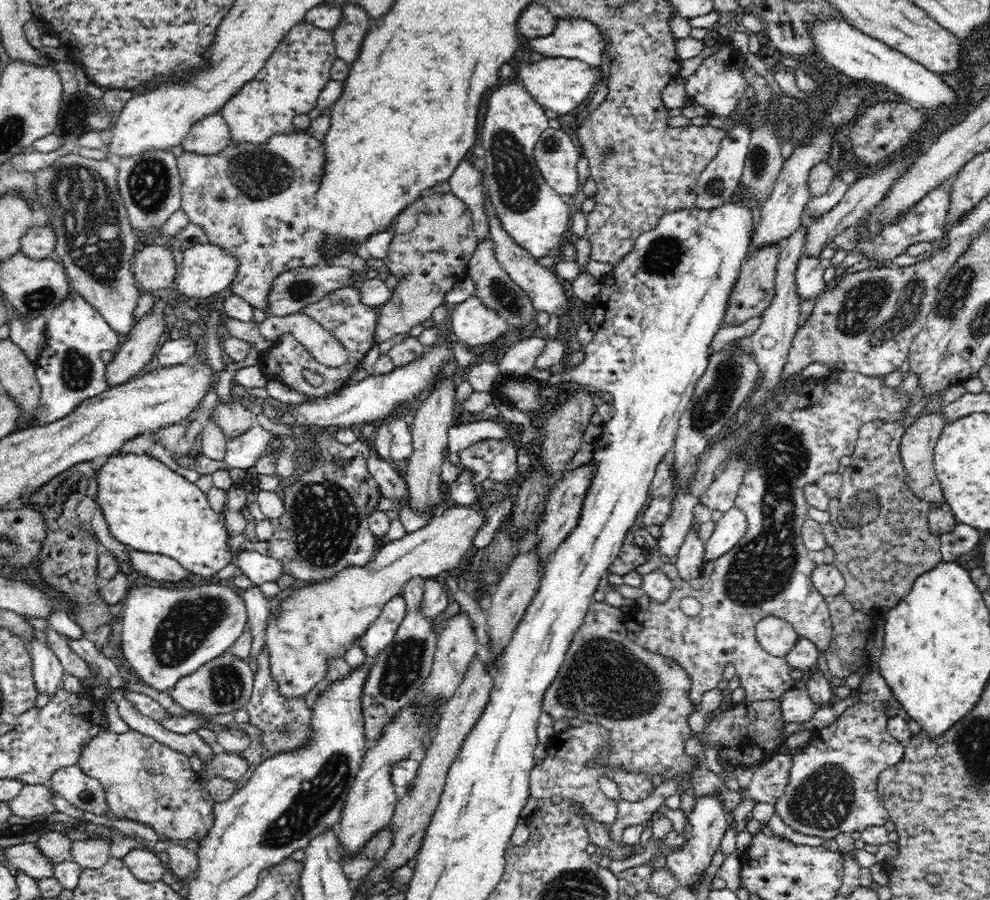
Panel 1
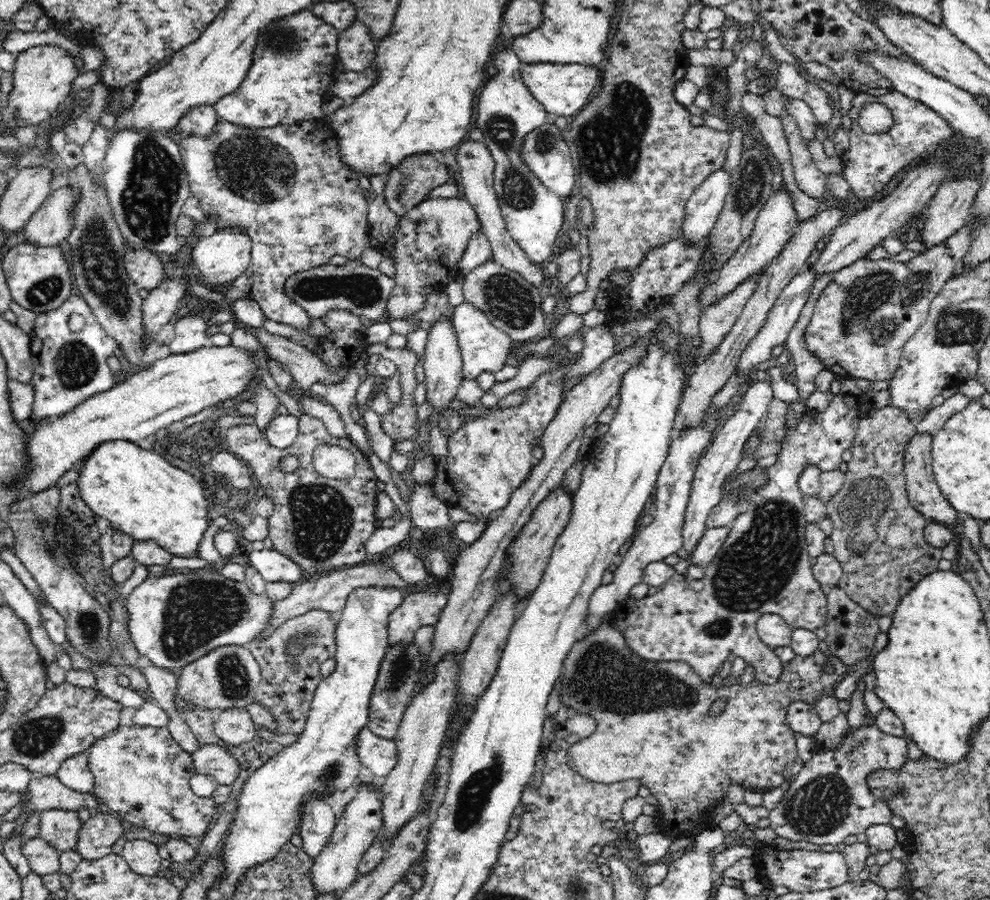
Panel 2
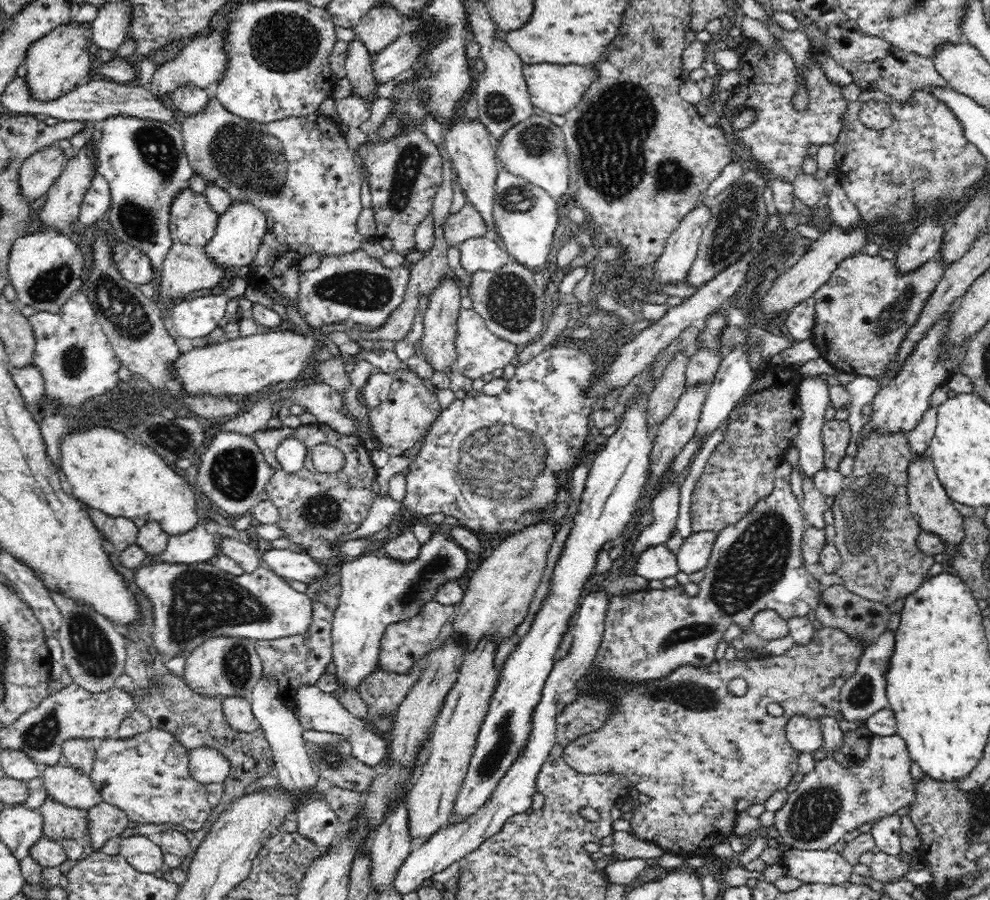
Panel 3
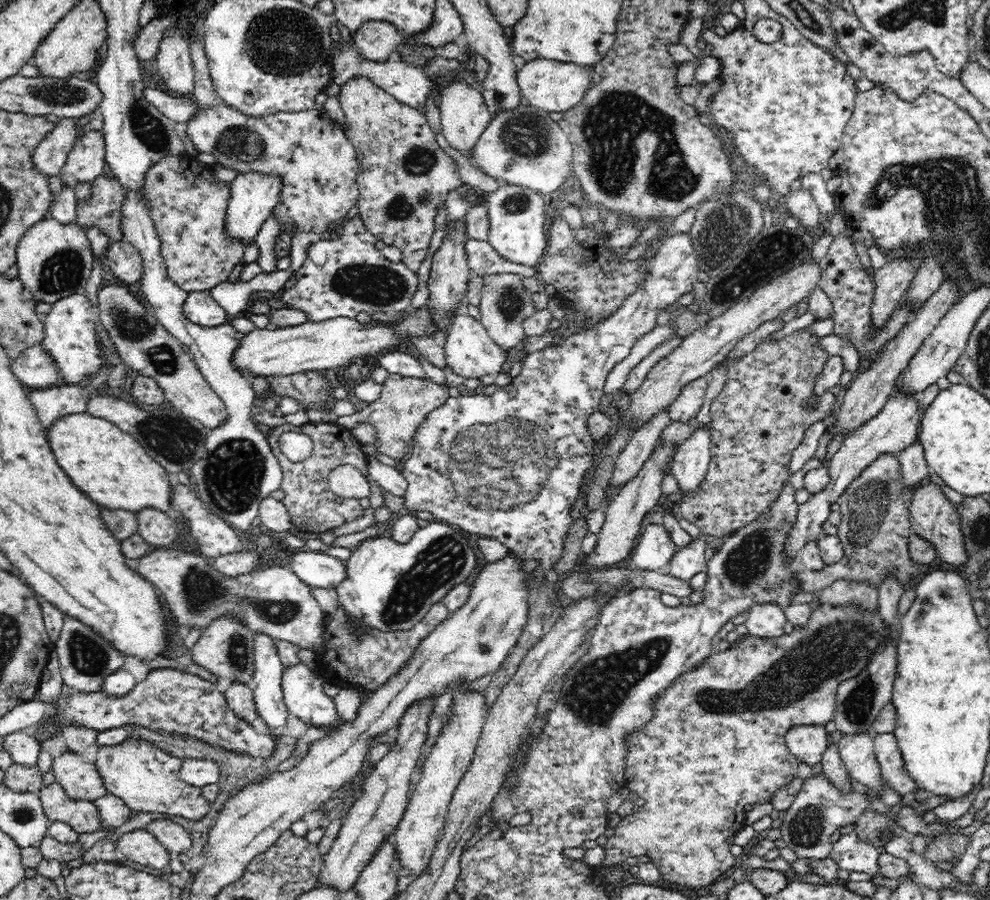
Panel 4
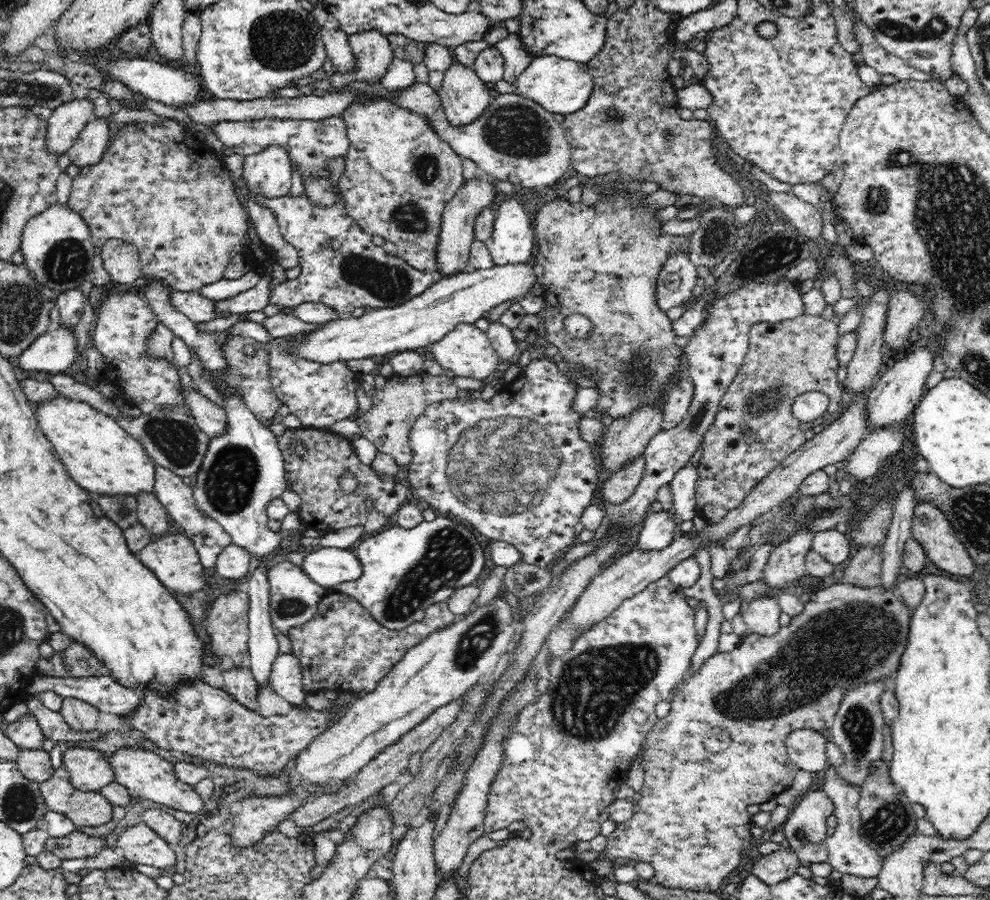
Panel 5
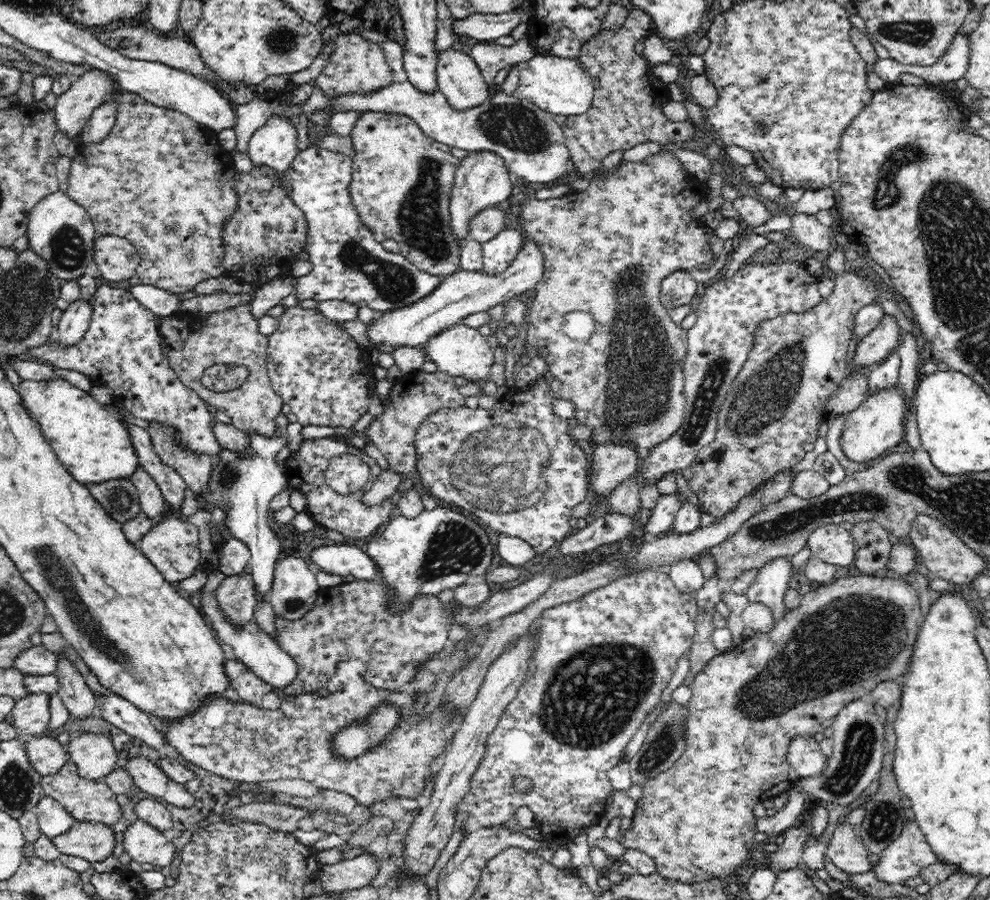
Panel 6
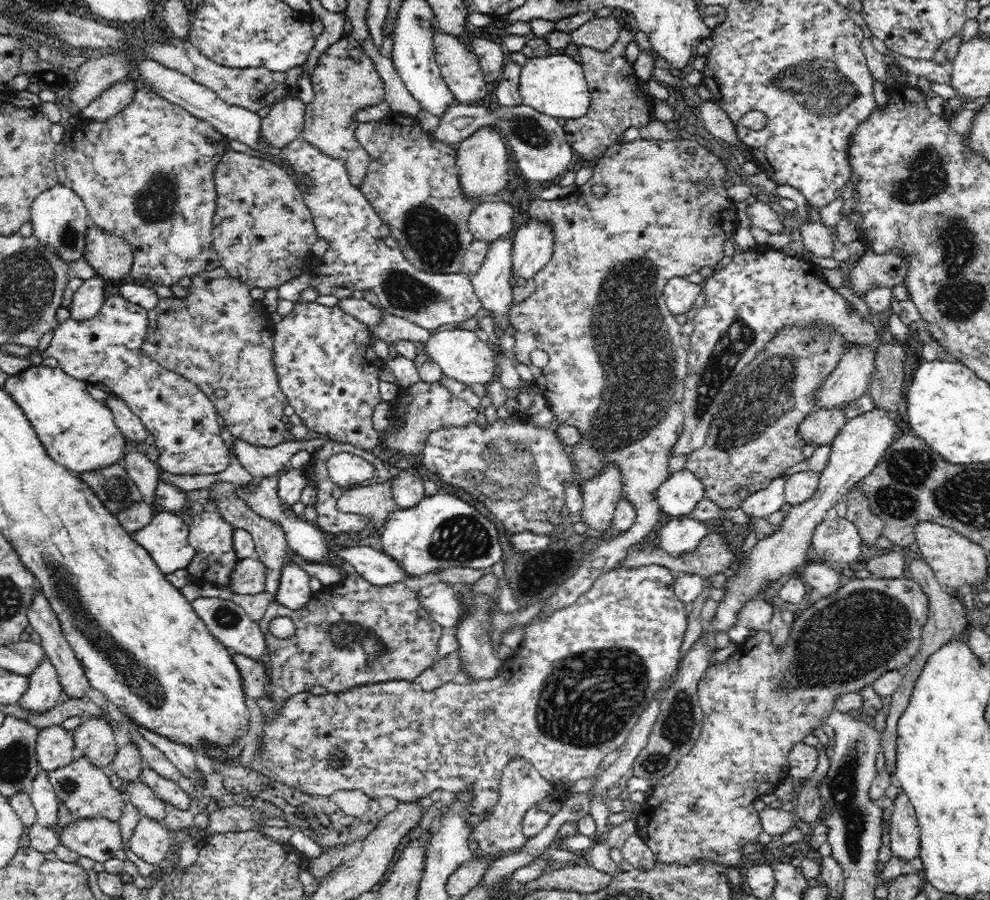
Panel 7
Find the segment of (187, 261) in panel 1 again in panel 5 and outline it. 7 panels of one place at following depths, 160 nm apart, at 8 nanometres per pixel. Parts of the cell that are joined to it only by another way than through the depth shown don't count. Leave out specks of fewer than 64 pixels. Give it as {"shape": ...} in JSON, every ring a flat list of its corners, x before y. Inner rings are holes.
{"shape":[[270,143,269,146,262,147,260,151,254,151,244,157,242,178,250,197,260,194,266,198,278,198,288,195,292,184,292,171,290,154,287,153,287,149,279,146,279,143]]}

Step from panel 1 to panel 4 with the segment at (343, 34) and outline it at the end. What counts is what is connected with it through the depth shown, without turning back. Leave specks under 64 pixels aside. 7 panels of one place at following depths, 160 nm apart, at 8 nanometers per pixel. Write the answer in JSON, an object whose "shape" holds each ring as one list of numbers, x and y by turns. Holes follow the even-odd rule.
{"shape":[[358,75,348,80,341,85,338,98,350,128,345,134,354,145,359,164,356,201,360,208,360,220,369,234,399,249,402,263,415,273,427,256,435,232,434,217,444,206,448,192,463,184,458,169,450,155,438,145,424,113,400,102,370,79]]}

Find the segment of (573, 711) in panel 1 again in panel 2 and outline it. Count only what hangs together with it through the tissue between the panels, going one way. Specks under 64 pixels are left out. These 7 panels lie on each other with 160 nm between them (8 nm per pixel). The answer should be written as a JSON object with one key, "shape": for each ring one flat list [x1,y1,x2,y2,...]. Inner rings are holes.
{"shape":[[612,612,603,618,602,625,600,625,598,629,594,629,591,633,588,633,587,636,581,636,569,650,563,662,558,692,561,703,567,706,568,709,573,708,577,714,589,715,595,720,597,728,588,738,583,738,581,742,573,744,566,754,566,763,578,774,581,774,583,778,596,783,612,784,635,779,639,781,642,786,648,786,650,793,658,799,657,806,659,807,659,813,654,819,662,830,660,833,670,836,700,834,704,832,704,830,708,830,708,828,702,826,702,824,704,824,704,818,702,818,702,816,704,816,704,812,707,811,708,807,713,807,716,803,726,800,726,792,728,792,730,782,736,782,736,784,740,784,740,786,744,786,744,788,758,788,758,790,762,792,780,787,790,776,790,770,792,770,795,760,798,758,795,742,796,735,787,726,788,708,796,701,814,705,820,696,835,697,833,686,840,682,850,671,850,668,848,668,840,658,834,657,832,654,825,656,822,651,817,649,812,655,796,655,787,665,781,667,781,674,773,683,764,683,762,679,754,679,745,685,737,683,714,687,711,683,706,683,704,679,700,678,699,674,696,674,696,671,684,661,646,661,635,656,634,653,629,652,627,646,625,646,624,637,622,637,620,632,617,632,616,629,612,628,611,614],[825,661,833,666,832,673,826,673,824,669,822,669],[716,700,726,700,726,702,724,702,724,712,718,714,718,716,710,716,710,704,714,704]]}

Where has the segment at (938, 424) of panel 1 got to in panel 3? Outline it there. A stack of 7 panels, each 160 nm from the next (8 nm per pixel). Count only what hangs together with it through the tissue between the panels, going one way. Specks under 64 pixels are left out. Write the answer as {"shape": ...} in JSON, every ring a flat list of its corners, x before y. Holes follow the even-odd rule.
{"shape":[[926,454,913,456,907,468,909,509,917,525,926,533,934,533,944,541,958,546,963,541,965,518,954,507,954,501,948,496,943,484,935,473,935,466]]}

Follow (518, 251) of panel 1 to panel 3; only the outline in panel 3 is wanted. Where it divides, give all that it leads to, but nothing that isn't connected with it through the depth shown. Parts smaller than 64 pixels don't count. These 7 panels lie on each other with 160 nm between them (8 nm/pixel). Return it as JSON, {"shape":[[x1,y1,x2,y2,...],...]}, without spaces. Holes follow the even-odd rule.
{"shape":[[458,118,448,132,446,132,445,149,451,158,455,177,458,178,460,186,464,191,466,202,476,207,476,210,483,215,484,222,487,223,489,238,499,242,496,228,493,226,492,208,493,199,495,198,495,182,500,166,495,156,495,147,497,141,494,141,490,131,484,126,484,123,468,122,466,118]]}

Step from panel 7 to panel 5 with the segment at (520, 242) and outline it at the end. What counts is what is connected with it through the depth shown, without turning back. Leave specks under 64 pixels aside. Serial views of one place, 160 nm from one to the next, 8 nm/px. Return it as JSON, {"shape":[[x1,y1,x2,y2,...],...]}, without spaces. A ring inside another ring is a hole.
{"shape":[[533,262,504,266,495,265,485,270,466,270,464,273,444,276,444,278,437,278,436,282,422,294,401,306,367,309,360,318,355,318,352,315,341,316,338,320,321,324,318,330,314,330,311,332,311,336,306,338,306,344,298,349,308,359,314,359,320,363,330,363,336,359,360,360,360,358,370,358,371,356,386,356,390,352,424,348,424,346,444,338,446,334,455,329,456,325,475,324,478,319,486,317,488,312,499,304,524,298,536,282,537,277,534,275]]}

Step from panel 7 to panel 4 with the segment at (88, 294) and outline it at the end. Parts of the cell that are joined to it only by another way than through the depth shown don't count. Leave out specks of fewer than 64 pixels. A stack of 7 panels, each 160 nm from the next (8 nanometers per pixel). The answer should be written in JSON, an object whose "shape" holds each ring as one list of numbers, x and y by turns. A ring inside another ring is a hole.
{"shape":[[41,343,22,351,11,361,11,368,16,379,31,390,54,387,60,381,60,373]]}

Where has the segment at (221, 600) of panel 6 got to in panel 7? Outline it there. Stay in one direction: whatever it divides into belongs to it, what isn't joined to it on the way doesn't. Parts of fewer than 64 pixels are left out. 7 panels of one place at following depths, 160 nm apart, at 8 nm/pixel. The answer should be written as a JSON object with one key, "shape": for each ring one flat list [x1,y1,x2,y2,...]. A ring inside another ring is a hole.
{"shape":[[257,557,244,558,236,563,231,574,231,591,238,594,258,594,265,590,267,567]]}

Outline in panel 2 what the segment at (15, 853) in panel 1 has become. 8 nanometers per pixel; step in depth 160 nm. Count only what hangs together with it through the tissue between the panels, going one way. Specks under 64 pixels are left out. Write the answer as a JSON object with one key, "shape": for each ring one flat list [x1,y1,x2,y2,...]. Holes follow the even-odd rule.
{"shape":[[36,836,27,840,22,848,31,872,35,872,40,876,52,872,59,872,60,854,51,843]]}

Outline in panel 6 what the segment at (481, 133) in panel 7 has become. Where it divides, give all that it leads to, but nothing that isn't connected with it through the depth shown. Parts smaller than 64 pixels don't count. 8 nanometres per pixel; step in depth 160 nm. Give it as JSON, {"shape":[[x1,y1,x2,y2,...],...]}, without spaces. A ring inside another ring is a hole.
{"shape":[[492,150,468,151,468,155,457,164,451,190,450,219,456,239,461,246,468,239,470,220,473,215,484,208,500,205,510,196,511,190,510,170,507,169,505,160,500,158,499,154]]}

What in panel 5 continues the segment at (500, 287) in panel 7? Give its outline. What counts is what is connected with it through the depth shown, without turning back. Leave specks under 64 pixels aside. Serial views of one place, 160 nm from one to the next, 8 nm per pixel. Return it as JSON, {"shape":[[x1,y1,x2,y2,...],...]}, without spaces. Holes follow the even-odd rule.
{"shape":[[528,195,508,198,495,211,495,228,486,246,496,266,533,262,535,236,524,208,528,199]]}

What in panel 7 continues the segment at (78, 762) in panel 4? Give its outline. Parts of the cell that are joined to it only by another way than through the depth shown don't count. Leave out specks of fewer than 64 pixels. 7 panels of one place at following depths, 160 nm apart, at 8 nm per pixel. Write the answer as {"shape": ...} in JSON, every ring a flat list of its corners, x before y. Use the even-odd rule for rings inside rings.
{"shape":[[86,718,73,731,77,757,88,756,92,764,104,769,110,765,119,750,114,738,114,730,107,718]]}

